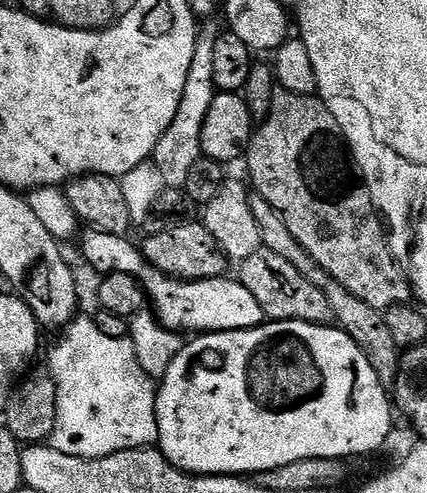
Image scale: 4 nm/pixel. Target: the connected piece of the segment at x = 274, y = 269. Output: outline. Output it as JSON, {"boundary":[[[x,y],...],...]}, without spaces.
{"boundary":[[[260,248],[256,255],[248,255],[248,259],[241,262],[240,269],[242,285],[248,287],[248,291],[252,291],[267,322],[303,321],[313,325],[330,325],[334,321],[328,295],[324,295],[320,287],[308,283],[308,279],[304,279],[304,275],[300,275],[300,271],[296,271],[296,267],[288,263],[288,259],[280,259],[276,251]]]}

